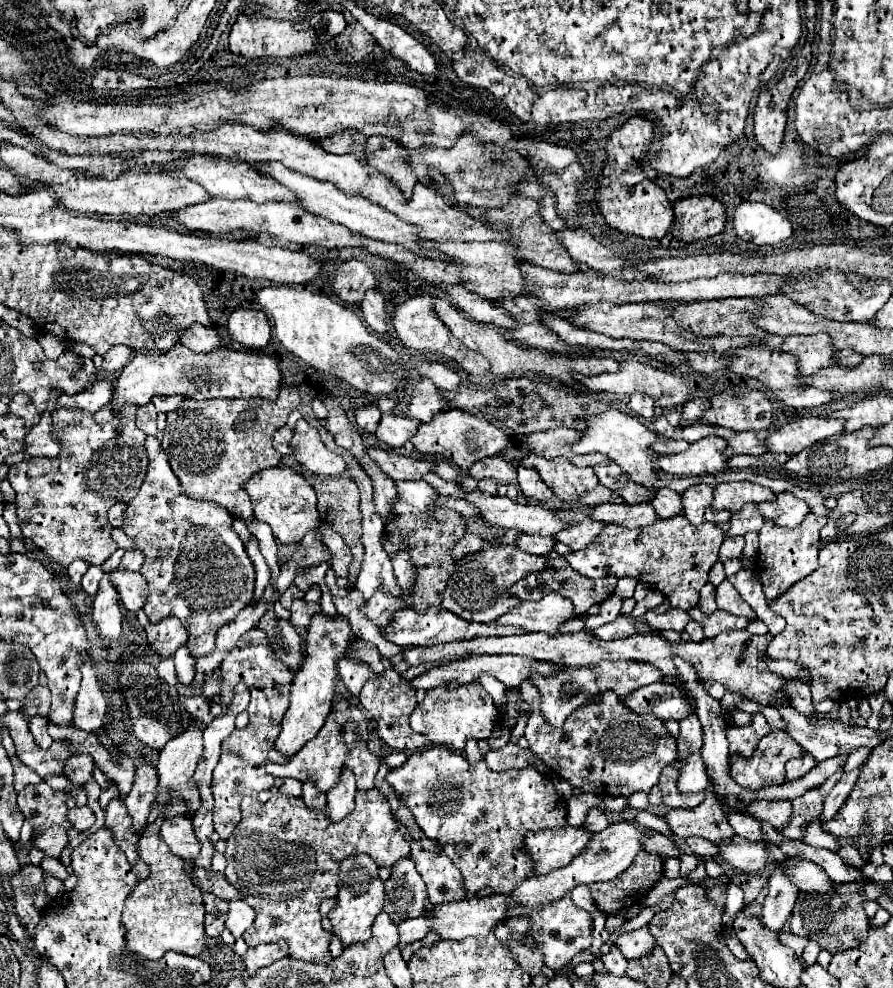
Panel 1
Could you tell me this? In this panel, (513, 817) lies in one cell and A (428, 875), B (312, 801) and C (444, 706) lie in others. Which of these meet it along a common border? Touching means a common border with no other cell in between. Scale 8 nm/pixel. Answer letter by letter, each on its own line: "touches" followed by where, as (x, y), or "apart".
A: touches (458, 870)
B: apart
C: touches (448, 747)

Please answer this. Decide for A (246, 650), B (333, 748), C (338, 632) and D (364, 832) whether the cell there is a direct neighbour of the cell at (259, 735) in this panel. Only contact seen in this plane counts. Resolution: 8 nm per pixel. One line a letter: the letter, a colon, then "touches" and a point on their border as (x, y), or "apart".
A: touches (268, 704)
B: touches (266, 771)
C: touches (277, 736)
D: touches (241, 813)

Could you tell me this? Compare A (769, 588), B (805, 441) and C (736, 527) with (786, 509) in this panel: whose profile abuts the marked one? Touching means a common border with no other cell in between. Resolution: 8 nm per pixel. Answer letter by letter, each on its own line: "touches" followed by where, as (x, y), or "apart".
A: touches (787, 526)
B: apart
C: touches (760, 513)

